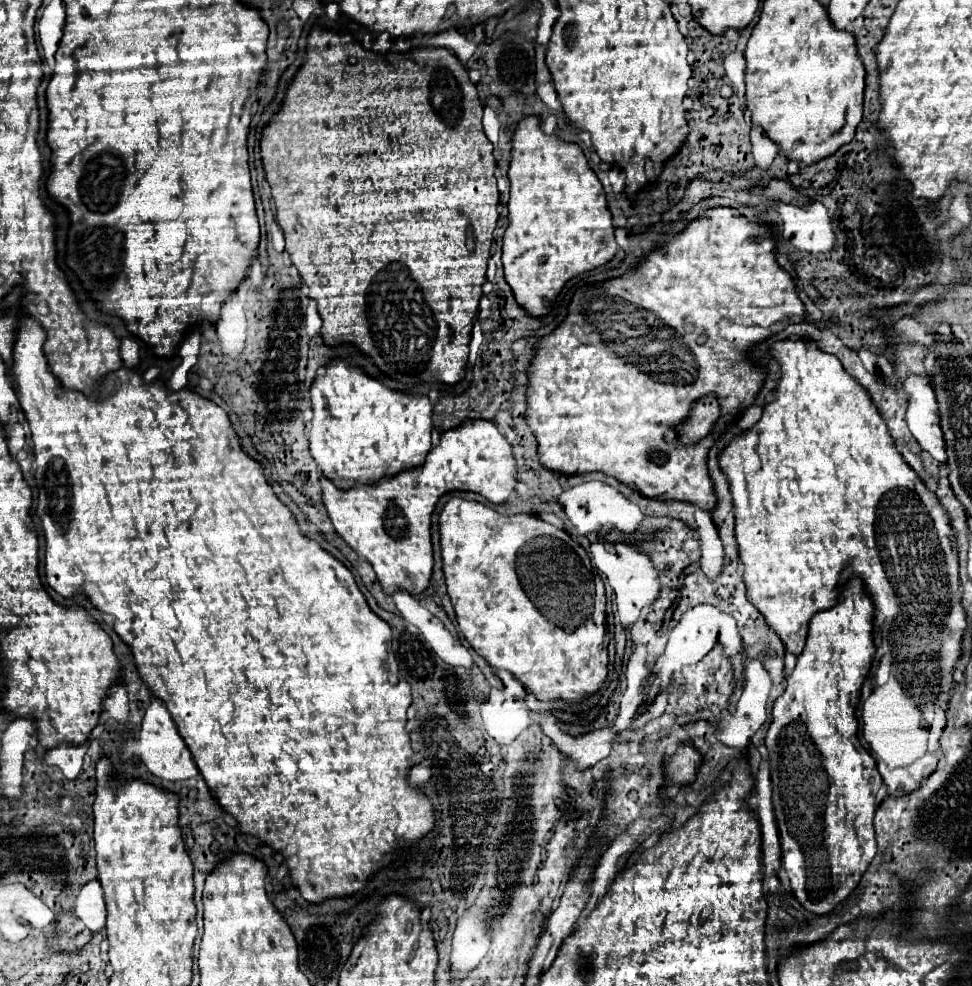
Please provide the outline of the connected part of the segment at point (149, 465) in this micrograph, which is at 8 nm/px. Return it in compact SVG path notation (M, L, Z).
M23 316L13 346L13 378L33 438L37 466L35 480L39 488L37 516L47 540L47 584L63 598L73 598L81 592L99 612L115 618L113 630L129 646L141 680L165 702L177 732L191 750L203 780L217 794L221 808L237 820L237 828L243 834L255 836L261 844L283 854L291 884L309 904L321 904L329 898L347 898L361 892L373 874L399 858L399 848L415 846L435 828L431 800L409 782L409 770L415 756L409 734L405 732L411 688L407 680L399 676L397 660L391 652L389 624L371 612L353 574L315 540L299 532L289 508L279 502L273 488L265 482L263 466L243 452L223 408L191 390L169 392L163 382L145 386L141 376L127 368L119 368L107 376L103 386L99 386L99 400L75 390L65 390L63 396L57 396L59 382L47 366L43 344L45 330L39 328L35 318Z

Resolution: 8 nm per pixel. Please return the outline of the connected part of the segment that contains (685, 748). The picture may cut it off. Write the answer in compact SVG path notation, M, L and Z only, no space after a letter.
M681 744L679 750L673 756L669 756L667 762L665 762L667 782L677 784L681 780L685 780L685 782L695 780L699 764L701 764L699 752L691 744Z

